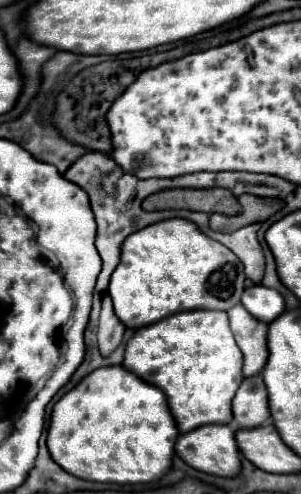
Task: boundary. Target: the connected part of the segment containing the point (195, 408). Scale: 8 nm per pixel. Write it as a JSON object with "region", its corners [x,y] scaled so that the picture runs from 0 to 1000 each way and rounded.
{"region":[[[611,630],[565,638],[525,654],[465,662],[419,698],[412,735],[425,751],[445,751],[465,767],[518,779],[545,791],[558,824],[585,848],[591,872],[625,877],[678,856],[764,856],[771,852],[771,800],[804,775],[804,719],[784,702],[777,678],[744,630]]]}

